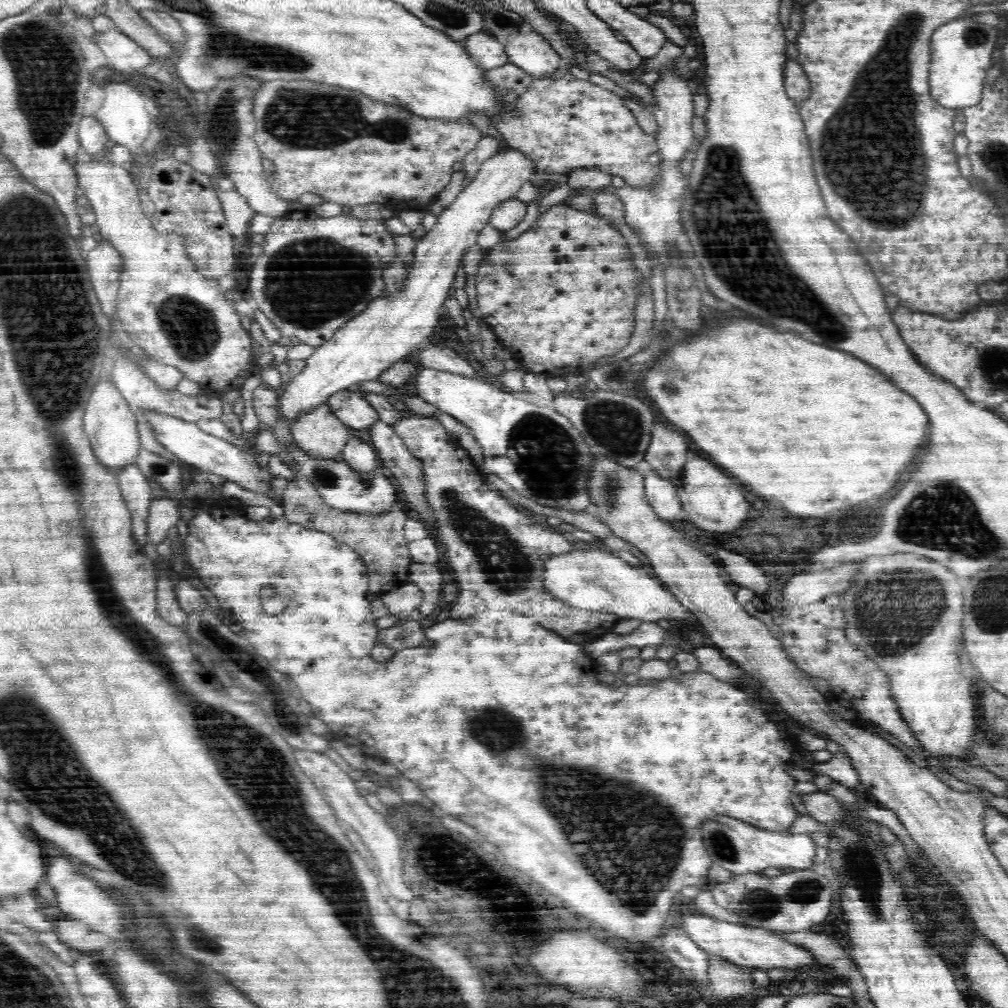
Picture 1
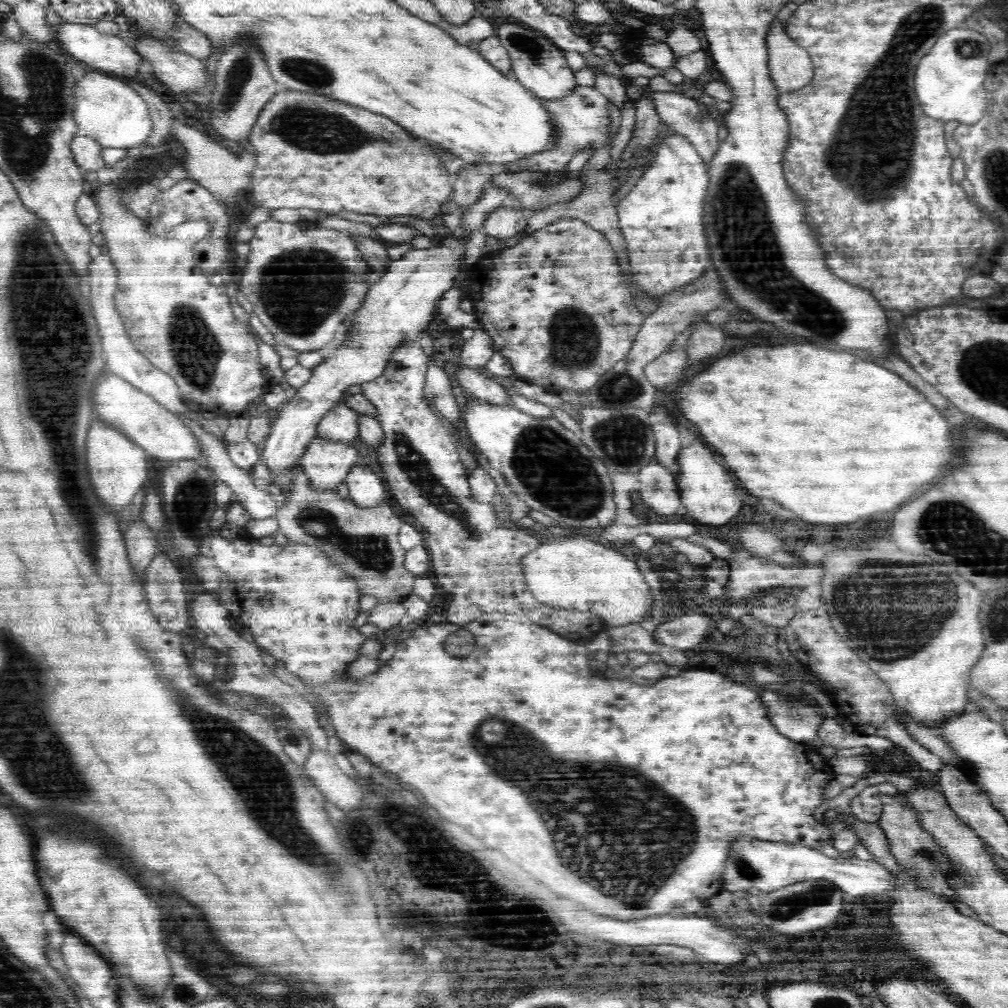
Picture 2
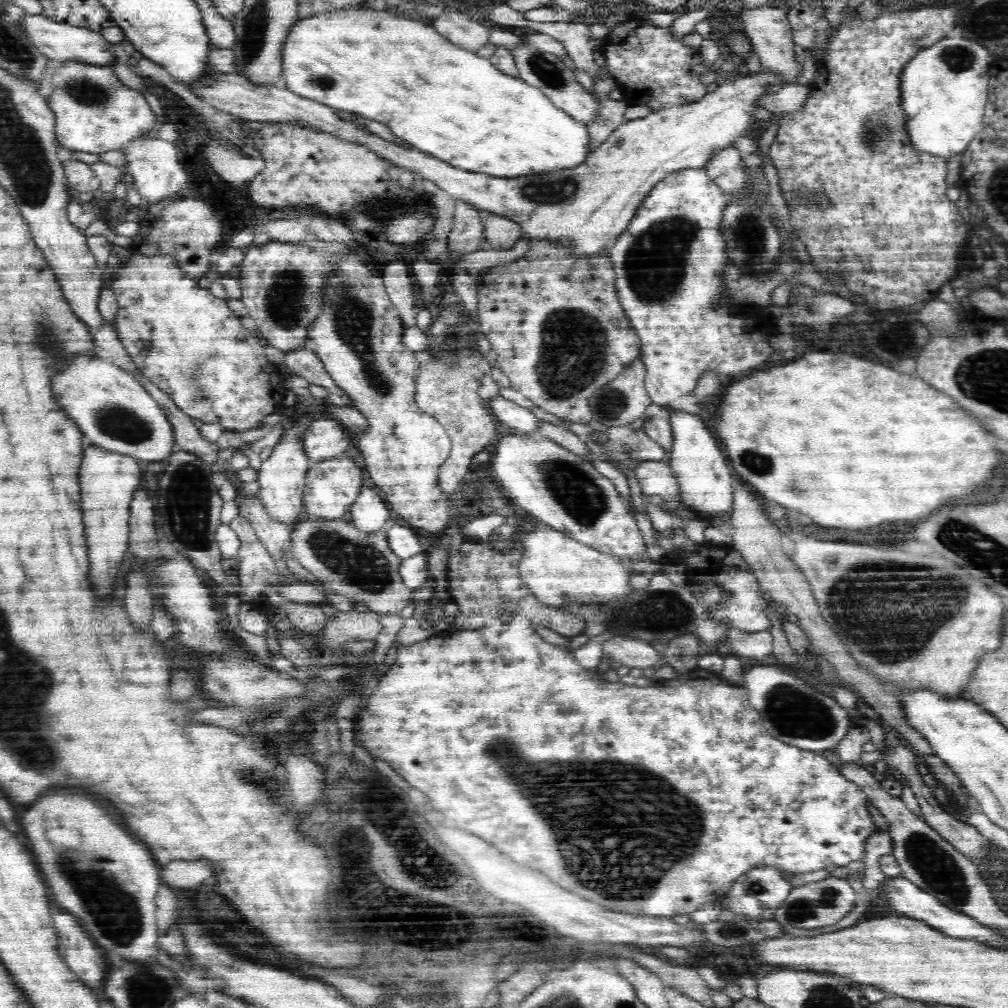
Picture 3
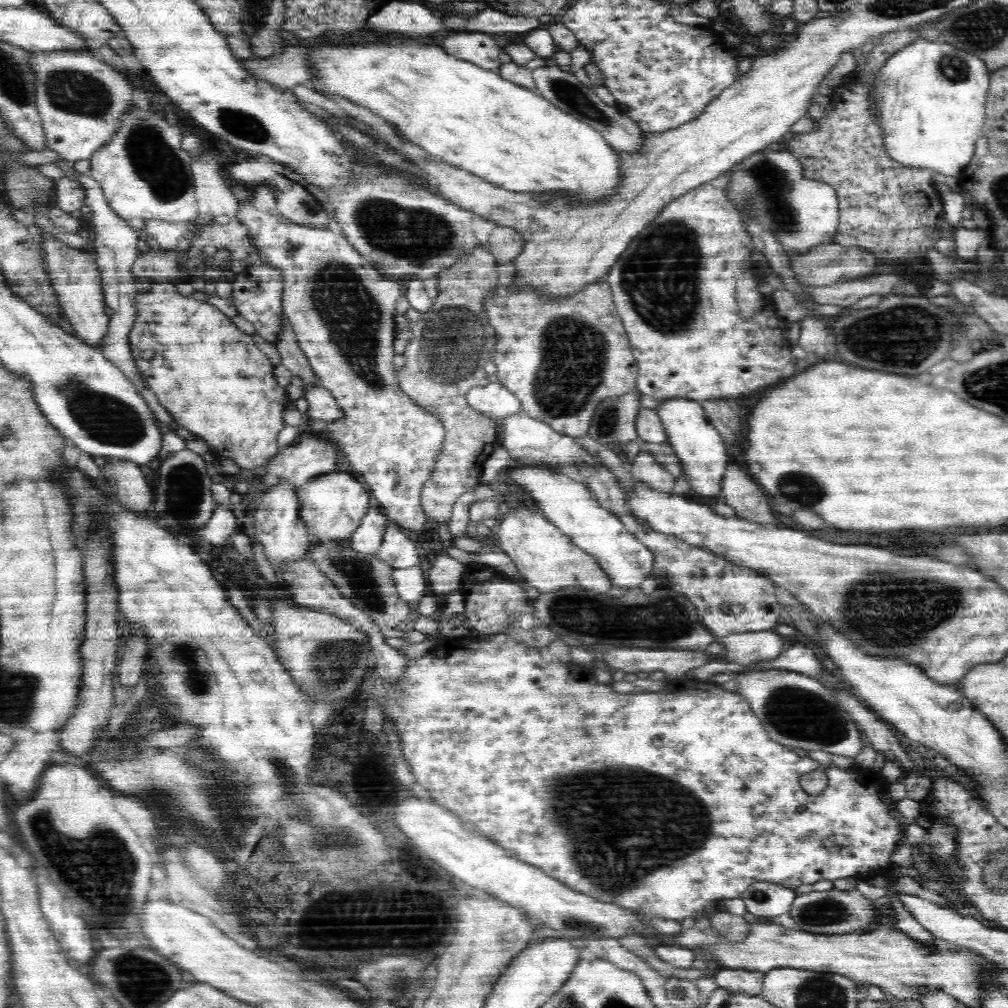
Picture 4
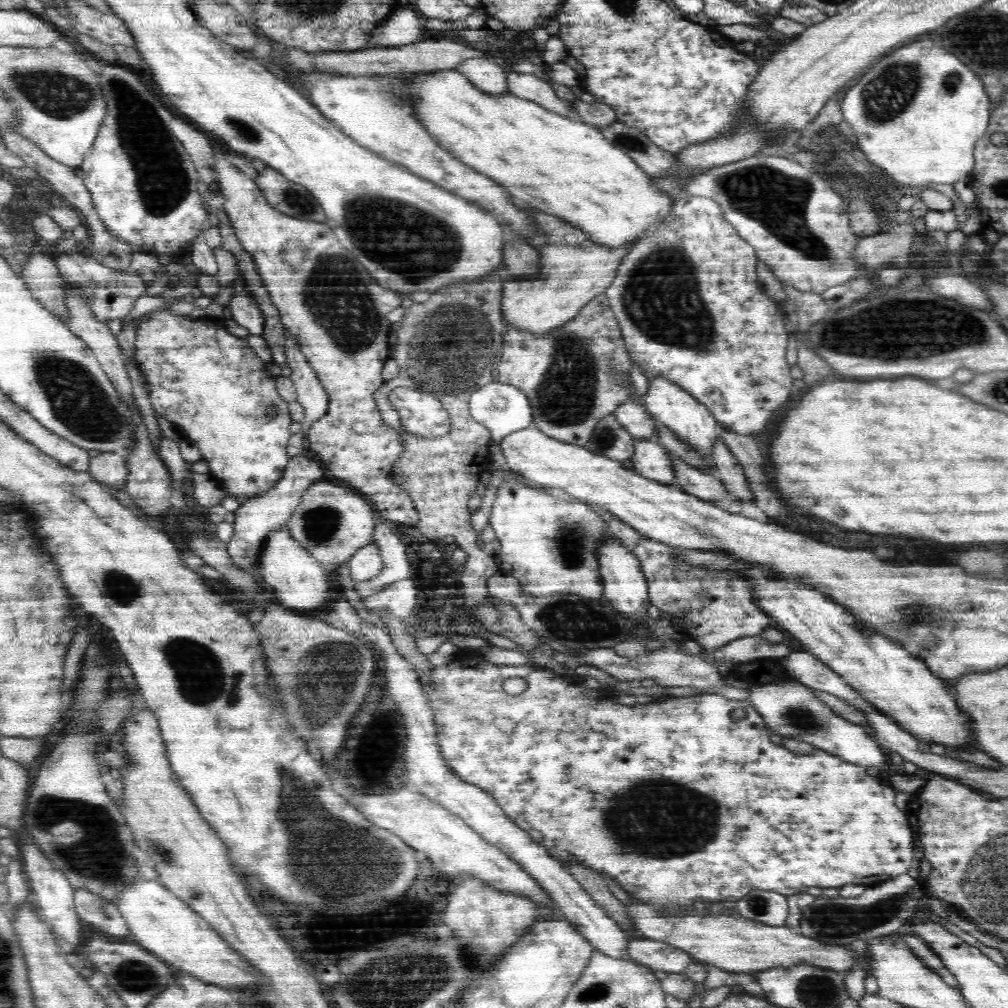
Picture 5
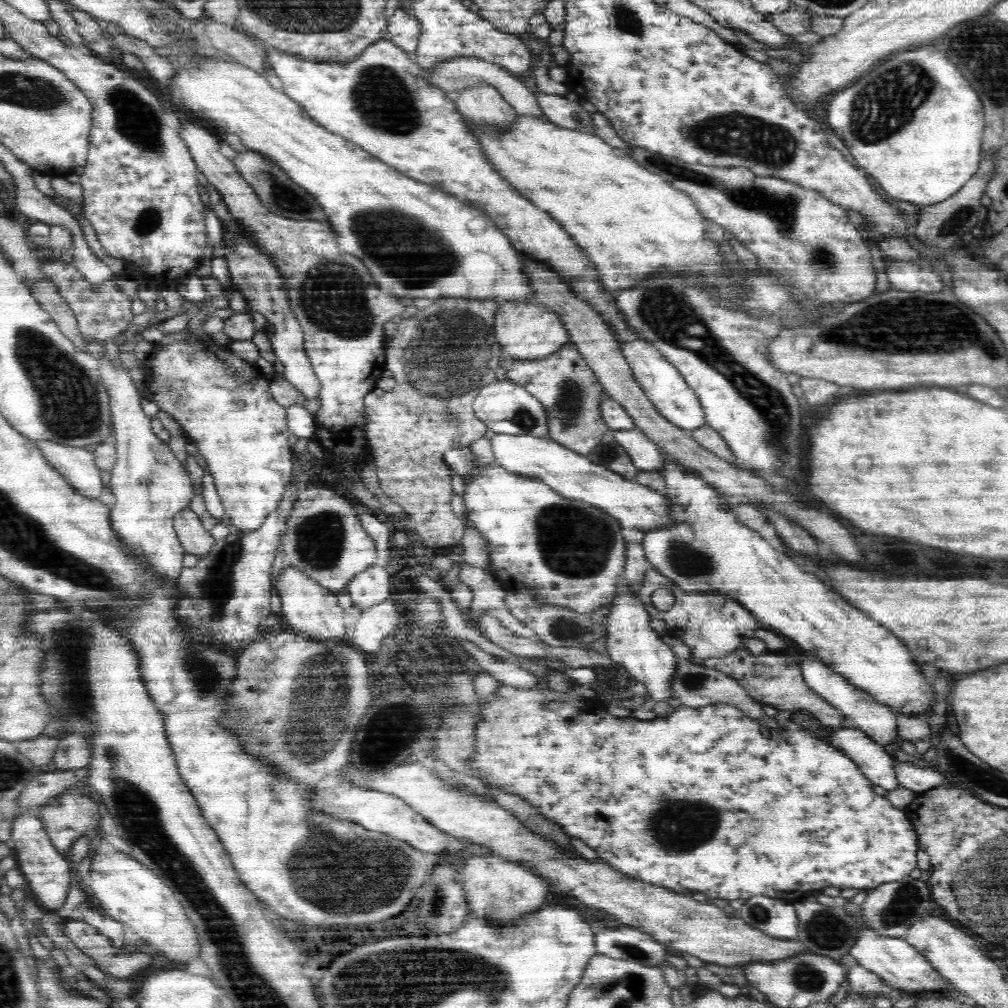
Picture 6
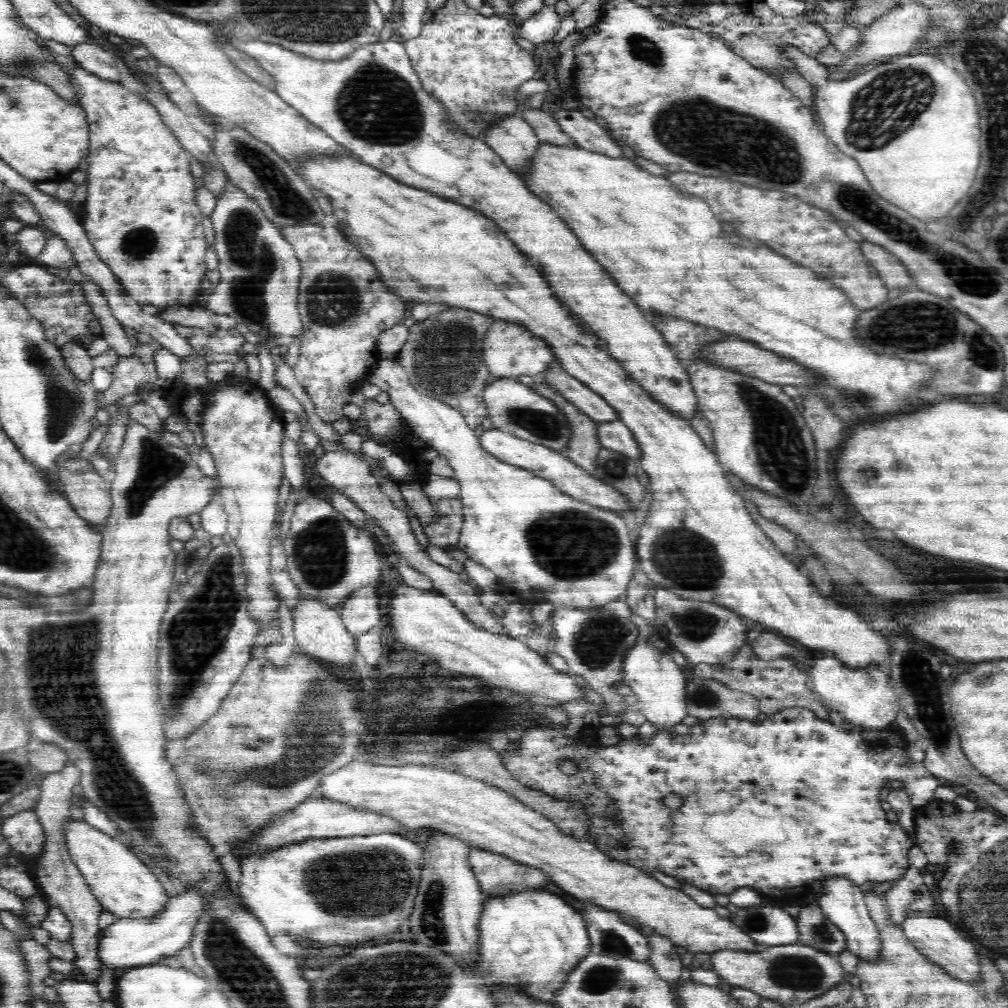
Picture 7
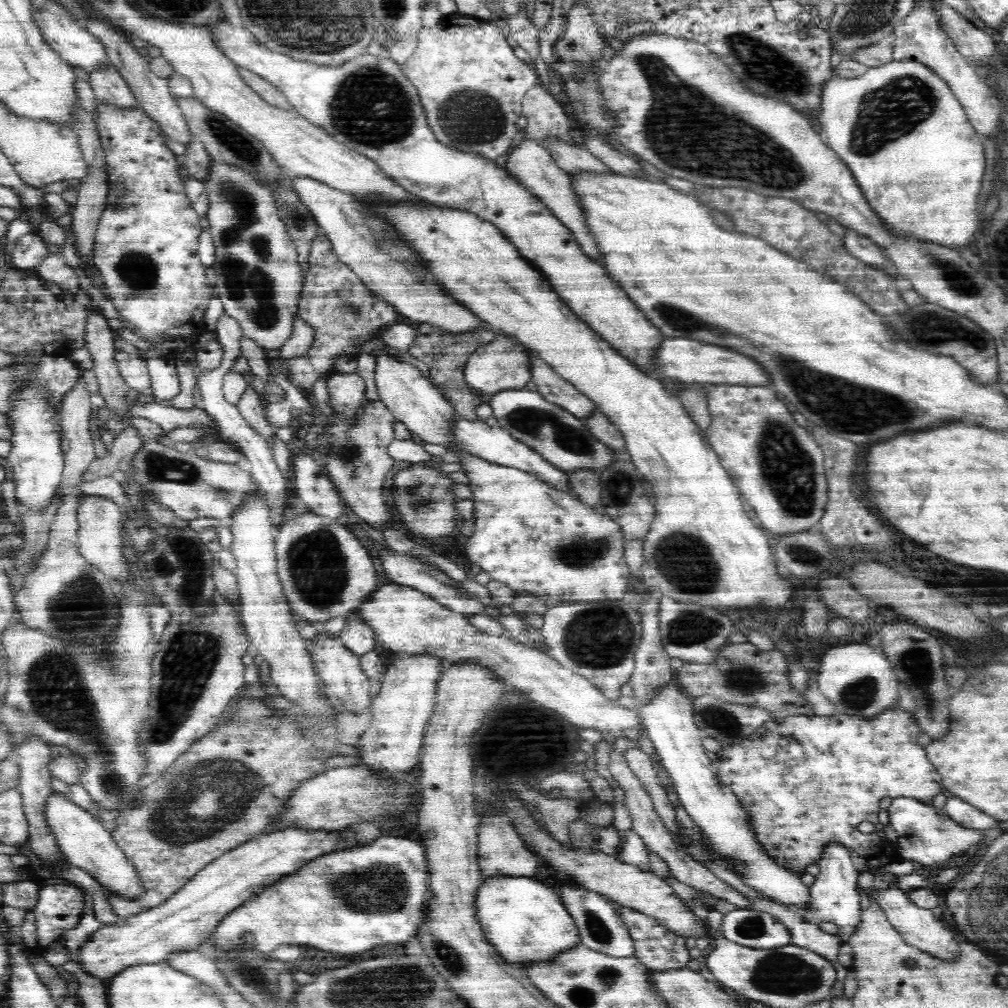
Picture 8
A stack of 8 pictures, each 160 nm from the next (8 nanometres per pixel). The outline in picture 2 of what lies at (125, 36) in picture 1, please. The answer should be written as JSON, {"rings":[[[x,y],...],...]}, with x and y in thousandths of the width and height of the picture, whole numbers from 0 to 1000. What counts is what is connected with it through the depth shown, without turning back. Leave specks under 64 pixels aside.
{"rings":[[[66,23],[58,26],[57,38],[66,52],[75,58],[80,64],[93,70],[111,73],[115,76],[132,76],[140,69],[144,58],[133,48],[127,46],[123,35],[105,35],[97,32],[92,25],[80,25],[79,23]]]}

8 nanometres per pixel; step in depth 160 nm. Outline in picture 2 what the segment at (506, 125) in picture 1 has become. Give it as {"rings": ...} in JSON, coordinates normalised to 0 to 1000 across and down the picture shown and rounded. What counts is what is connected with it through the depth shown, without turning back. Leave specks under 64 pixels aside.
{"rings":[[[569,81],[554,97],[538,97],[530,94],[530,98],[544,114],[546,120],[544,128],[548,132],[548,137],[542,147],[536,147],[528,153],[520,153],[512,159],[518,170],[553,172],[560,169],[561,165],[575,152],[587,155],[597,146],[606,148],[614,127],[612,121],[614,112],[609,108],[606,97],[603,97],[592,85],[576,85]]]}

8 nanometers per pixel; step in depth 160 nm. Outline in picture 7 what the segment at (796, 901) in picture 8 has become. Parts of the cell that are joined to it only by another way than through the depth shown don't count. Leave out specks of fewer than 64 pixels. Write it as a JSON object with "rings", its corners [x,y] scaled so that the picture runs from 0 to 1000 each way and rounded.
{"rings":[[[629,639],[621,645],[621,653],[617,657],[617,680],[624,681],[629,689],[633,691],[633,698],[625,701],[641,711],[652,724],[665,725],[669,729],[672,720],[677,720],[677,715],[682,710],[681,667],[676,661],[671,660],[665,650],[653,645],[651,641],[637,641]]]}

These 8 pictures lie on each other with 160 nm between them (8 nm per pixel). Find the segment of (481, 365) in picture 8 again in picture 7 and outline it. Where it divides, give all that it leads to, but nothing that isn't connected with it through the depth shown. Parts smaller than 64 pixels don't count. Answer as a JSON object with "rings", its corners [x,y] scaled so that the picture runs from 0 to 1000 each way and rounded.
{"rings":[[[497,316],[491,317],[484,326],[478,352],[480,352],[481,363],[484,363],[485,371],[492,376],[512,376],[513,373],[520,373],[520,371],[538,370],[538,367],[551,358],[550,347],[540,335],[534,335],[528,327],[518,323],[517,320],[500,319]]]}

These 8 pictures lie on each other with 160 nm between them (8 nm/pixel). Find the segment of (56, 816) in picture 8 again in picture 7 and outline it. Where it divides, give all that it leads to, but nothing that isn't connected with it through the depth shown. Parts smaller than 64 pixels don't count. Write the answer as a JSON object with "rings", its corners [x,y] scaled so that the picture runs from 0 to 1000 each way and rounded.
{"rings":[[[69,813],[64,821],[64,834],[71,855],[78,861],[89,883],[101,898],[102,903],[115,911],[156,910],[166,898],[169,889],[161,876],[147,860],[123,836],[92,821],[87,815]]]}

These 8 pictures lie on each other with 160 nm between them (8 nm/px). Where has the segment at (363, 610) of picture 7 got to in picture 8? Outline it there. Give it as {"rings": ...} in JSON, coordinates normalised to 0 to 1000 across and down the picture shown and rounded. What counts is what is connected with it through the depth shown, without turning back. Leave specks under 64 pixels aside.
{"rings":[[[353,605],[345,609],[336,633],[356,652],[373,641],[371,626],[358,613]]]}

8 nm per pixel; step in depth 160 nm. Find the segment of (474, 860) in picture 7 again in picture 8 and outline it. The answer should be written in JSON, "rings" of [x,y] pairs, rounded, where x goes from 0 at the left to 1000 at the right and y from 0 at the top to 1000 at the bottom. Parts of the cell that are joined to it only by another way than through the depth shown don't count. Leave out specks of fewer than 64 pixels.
{"rings":[[[486,807],[481,814],[476,814],[474,827],[474,859],[480,871],[502,869],[518,870],[528,869],[534,863],[534,854],[532,848],[526,846],[526,843],[519,837],[518,831],[507,818],[506,813],[498,807]]]}

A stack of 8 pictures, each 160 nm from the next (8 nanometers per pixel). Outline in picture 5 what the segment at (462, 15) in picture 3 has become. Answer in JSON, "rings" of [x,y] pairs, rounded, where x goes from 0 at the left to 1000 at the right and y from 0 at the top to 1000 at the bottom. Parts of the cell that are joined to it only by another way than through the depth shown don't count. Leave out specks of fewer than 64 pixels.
{"rings":[[[476,54],[475,58],[464,58],[454,65],[454,69],[474,89],[480,89],[483,93],[496,94],[505,91],[502,72],[490,62],[487,55]]]}

